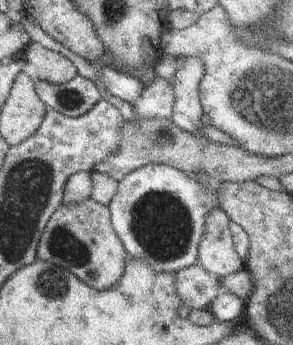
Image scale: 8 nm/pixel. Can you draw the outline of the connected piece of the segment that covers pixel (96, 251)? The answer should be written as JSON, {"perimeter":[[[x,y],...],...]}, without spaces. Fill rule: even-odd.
{"perimeter":[[[91,197],[80,204],[63,203],[52,214],[42,232],[37,254],[40,260],[72,272],[80,281],[100,292],[118,286],[127,262],[126,250],[111,226],[109,208]]]}

